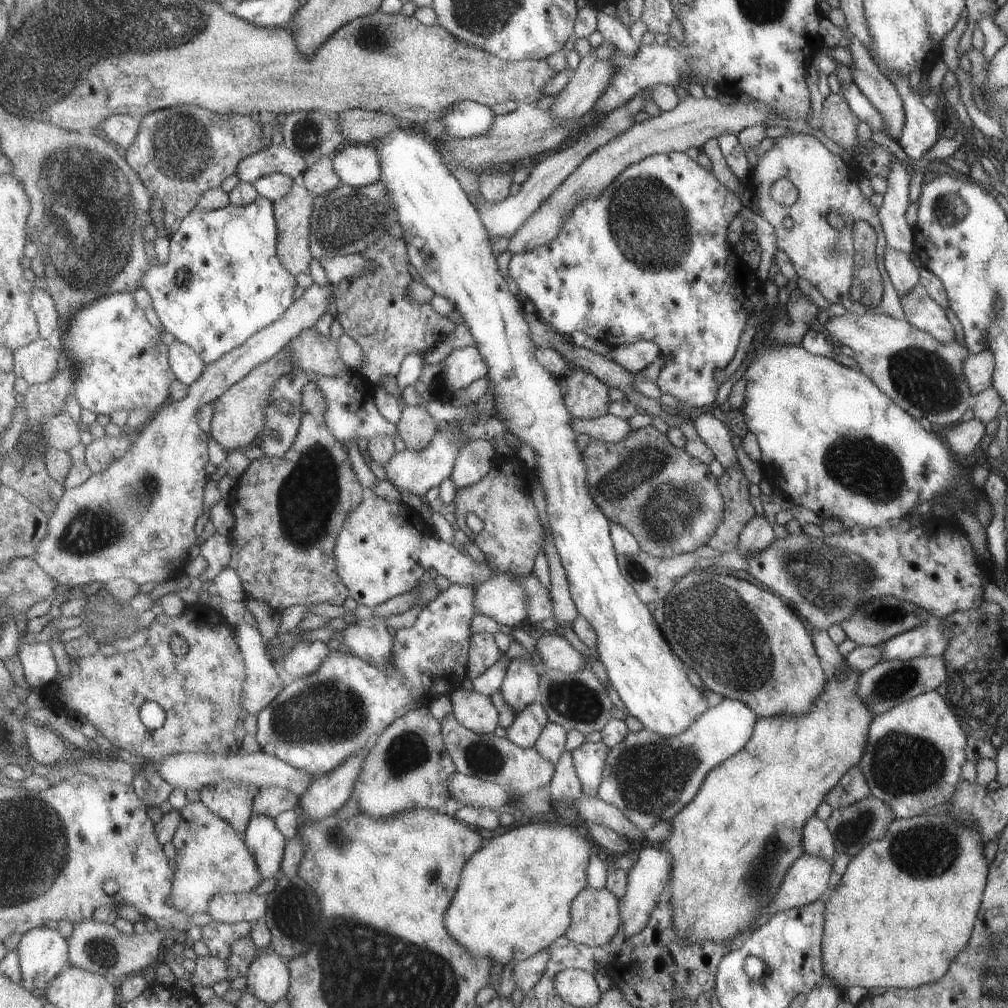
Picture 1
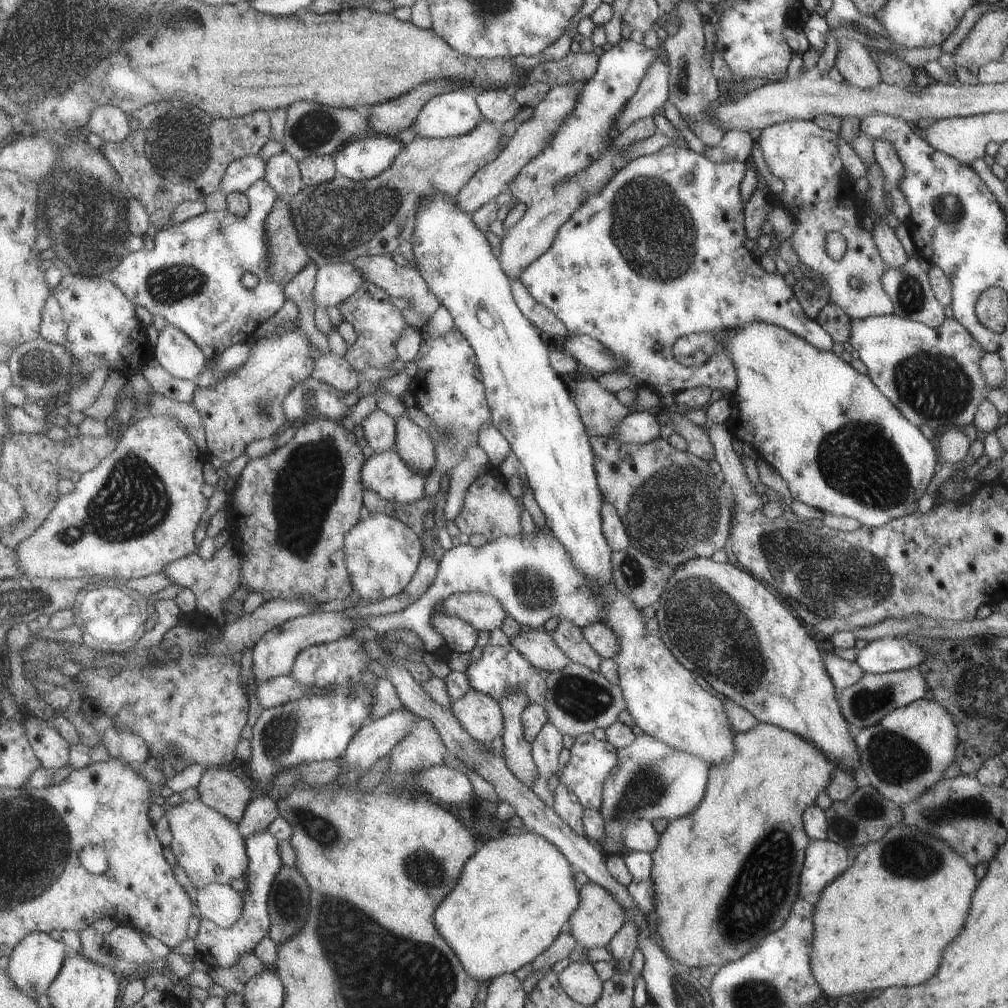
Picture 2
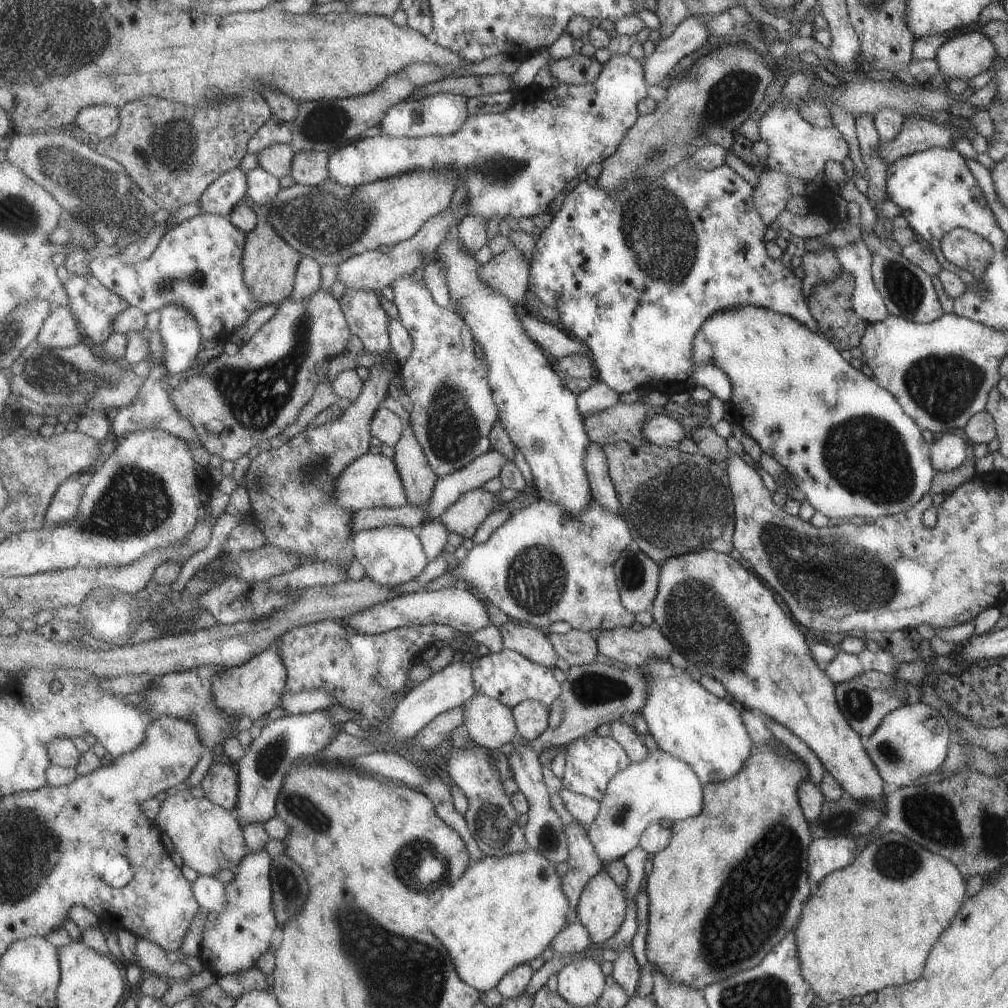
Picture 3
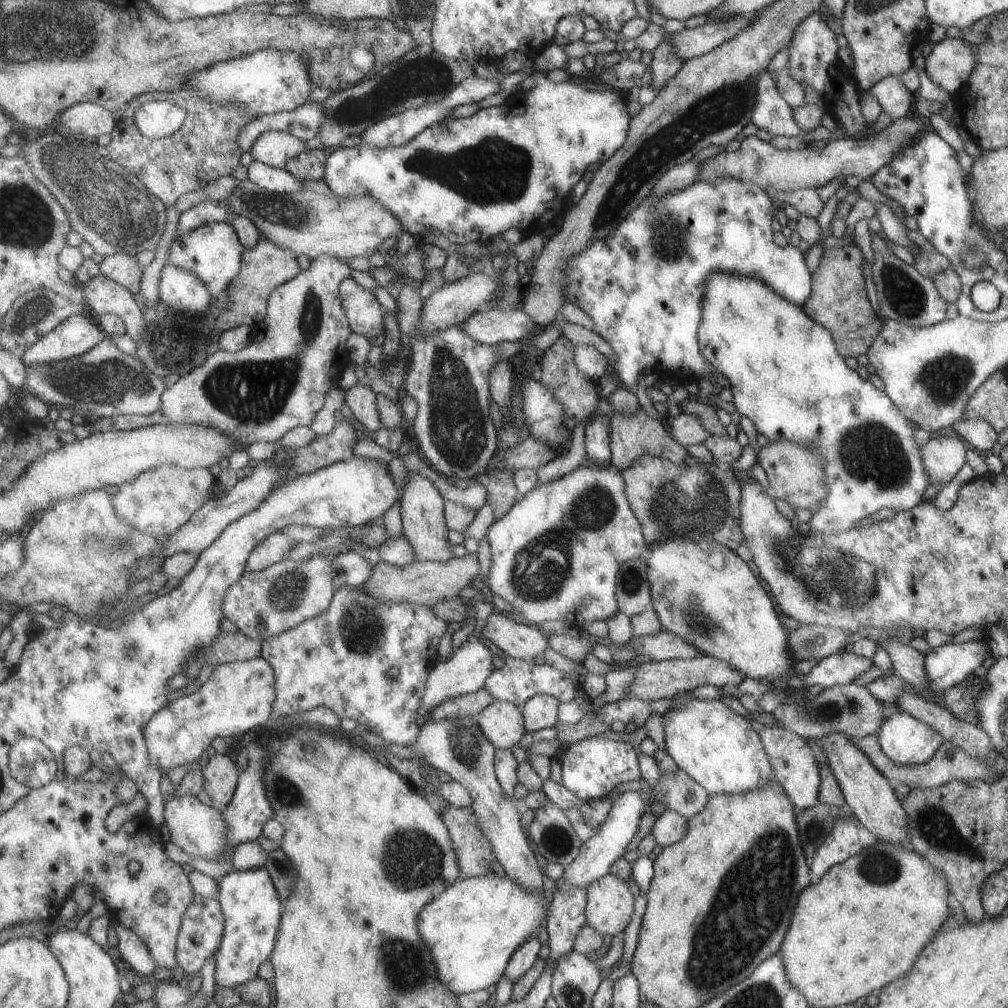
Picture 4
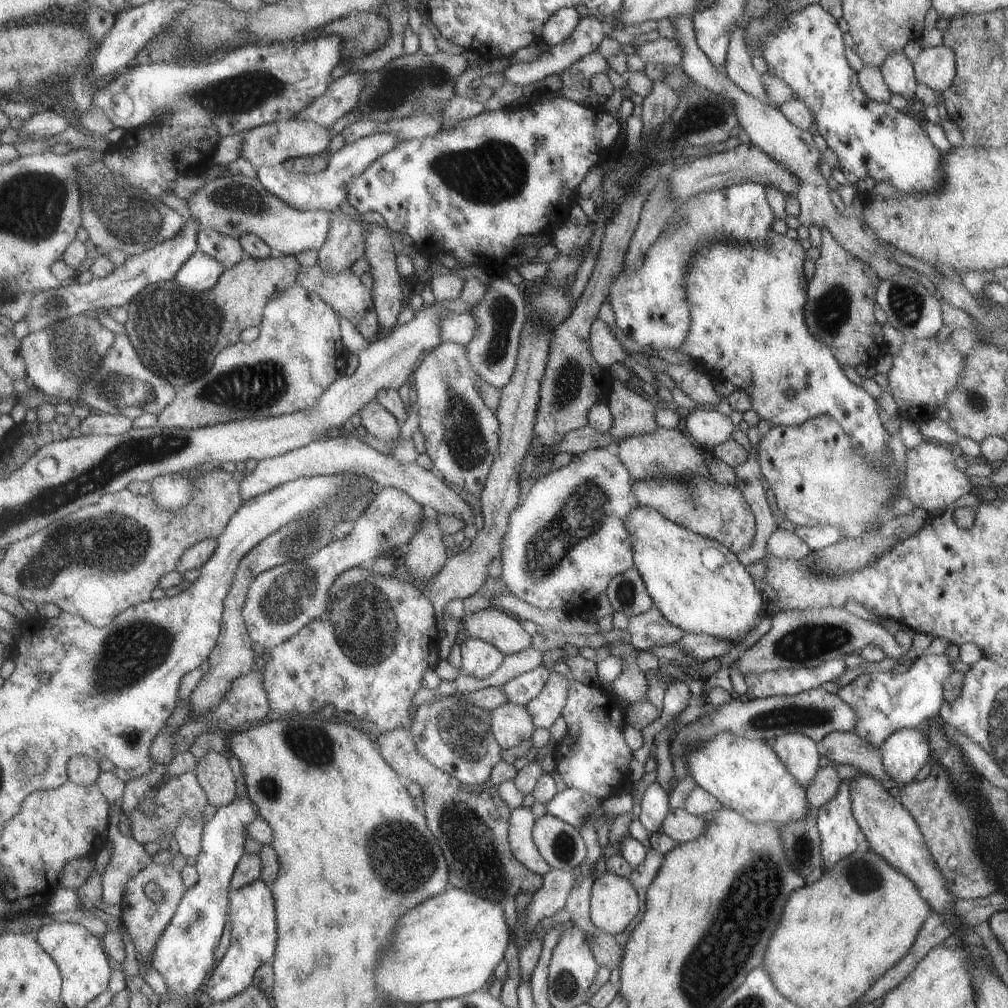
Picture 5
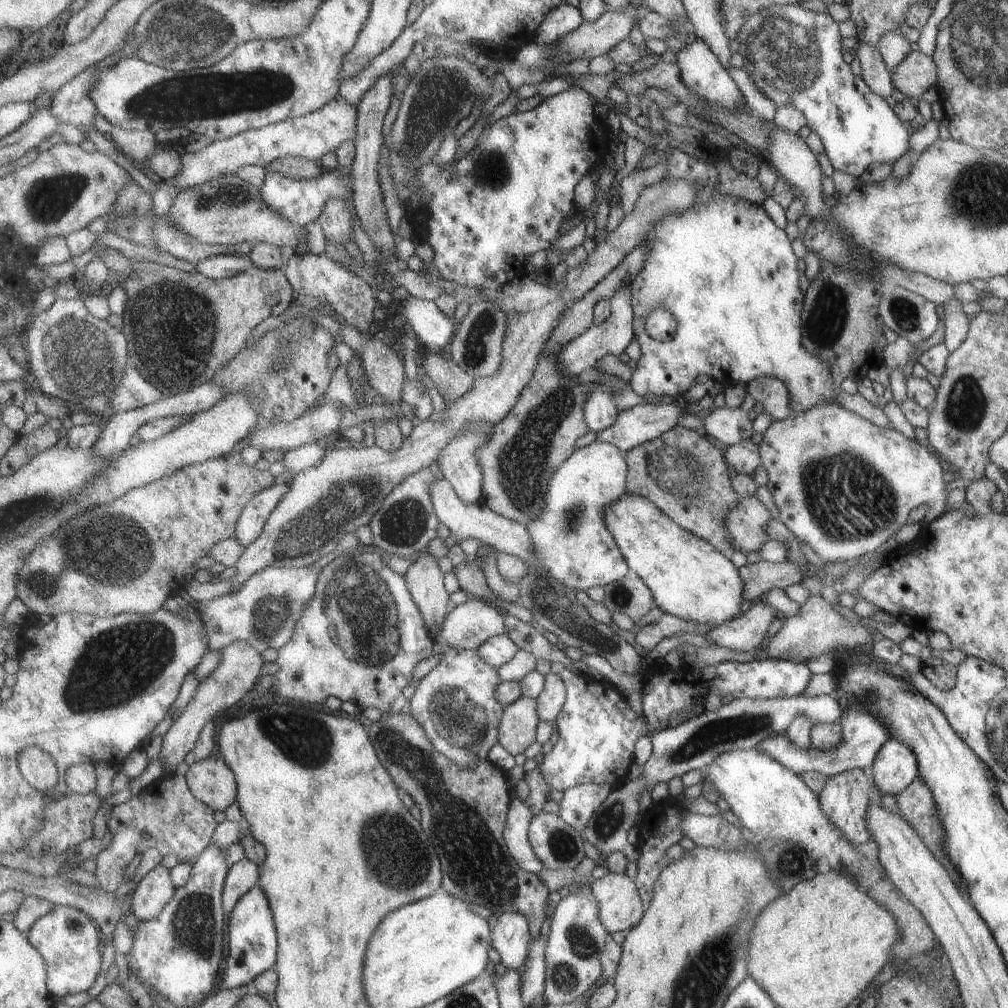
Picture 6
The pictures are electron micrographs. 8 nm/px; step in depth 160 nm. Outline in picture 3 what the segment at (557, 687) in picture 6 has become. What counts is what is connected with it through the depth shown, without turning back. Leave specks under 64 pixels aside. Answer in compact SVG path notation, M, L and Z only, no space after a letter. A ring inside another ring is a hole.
M526 700L512 709L518 732L527 741L541 736L550 727L550 707L541 701Z

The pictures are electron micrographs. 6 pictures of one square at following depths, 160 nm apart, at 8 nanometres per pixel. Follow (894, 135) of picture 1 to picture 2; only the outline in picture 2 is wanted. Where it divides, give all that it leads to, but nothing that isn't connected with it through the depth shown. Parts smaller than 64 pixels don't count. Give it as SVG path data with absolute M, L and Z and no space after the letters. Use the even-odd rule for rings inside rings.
M846 37L836 41L837 52L833 66L840 72L844 82L862 89L879 85L880 71L871 59L867 47Z

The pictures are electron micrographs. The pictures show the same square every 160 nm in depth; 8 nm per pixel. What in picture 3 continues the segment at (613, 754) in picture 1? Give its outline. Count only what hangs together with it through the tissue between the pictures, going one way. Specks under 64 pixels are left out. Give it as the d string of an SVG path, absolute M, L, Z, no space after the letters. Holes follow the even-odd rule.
M659 748L648 750L648 755L638 763L629 763L622 771L616 772L609 779L609 786L605 793L599 816L589 826L589 836L596 846L599 858L603 864L620 859L628 851L638 846L640 834L648 824L660 821L680 821L689 817L696 817L703 808L703 786L697 774L683 760L661 751Z

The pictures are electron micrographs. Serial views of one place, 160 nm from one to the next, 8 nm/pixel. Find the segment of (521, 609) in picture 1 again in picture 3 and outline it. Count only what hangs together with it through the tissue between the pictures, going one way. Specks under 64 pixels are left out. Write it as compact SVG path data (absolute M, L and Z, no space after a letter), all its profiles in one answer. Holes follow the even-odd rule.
M464 586L442 588L436 591L421 590L401 595L339 621L365 634L379 634L394 628L436 624L452 626L459 633L471 636L490 625L487 606ZM275 642L256 654L249 662L217 673L212 689L216 705L225 713L237 719L247 716L252 721L269 719L278 713L278 705L282 702L287 681L288 668L285 666L280 646Z

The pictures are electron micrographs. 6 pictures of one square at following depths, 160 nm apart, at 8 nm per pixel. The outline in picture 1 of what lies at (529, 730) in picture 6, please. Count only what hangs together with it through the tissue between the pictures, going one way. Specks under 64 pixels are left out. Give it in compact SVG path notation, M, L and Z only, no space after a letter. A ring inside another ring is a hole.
M457 687L449 696L457 720L470 731L486 735L500 726L500 710L490 696Z

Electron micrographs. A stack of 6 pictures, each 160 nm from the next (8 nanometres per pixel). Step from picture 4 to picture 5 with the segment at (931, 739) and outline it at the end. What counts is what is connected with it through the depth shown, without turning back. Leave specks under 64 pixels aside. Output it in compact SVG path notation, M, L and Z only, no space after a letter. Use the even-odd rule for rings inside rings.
M901 729L879 747L885 773L897 786L911 782L919 770L931 761L932 748L927 735L917 729Z

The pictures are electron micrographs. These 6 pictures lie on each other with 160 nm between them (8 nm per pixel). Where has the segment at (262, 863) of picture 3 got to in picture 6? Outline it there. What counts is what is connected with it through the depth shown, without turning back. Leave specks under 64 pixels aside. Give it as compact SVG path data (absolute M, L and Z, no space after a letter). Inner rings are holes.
M260 885L249 890L231 912L228 922L229 953L222 970L219 990L235 990L254 983L262 973L278 962L278 931L272 904Z

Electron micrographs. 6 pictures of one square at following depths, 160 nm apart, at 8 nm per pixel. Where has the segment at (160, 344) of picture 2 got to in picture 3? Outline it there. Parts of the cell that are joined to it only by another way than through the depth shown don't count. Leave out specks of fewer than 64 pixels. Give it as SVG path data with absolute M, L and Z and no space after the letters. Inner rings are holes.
M178 304L164 306L161 310L159 331L165 345L163 364L168 368L168 372L173 375L193 368L192 364L196 361L200 350L203 349L205 341L194 314Z

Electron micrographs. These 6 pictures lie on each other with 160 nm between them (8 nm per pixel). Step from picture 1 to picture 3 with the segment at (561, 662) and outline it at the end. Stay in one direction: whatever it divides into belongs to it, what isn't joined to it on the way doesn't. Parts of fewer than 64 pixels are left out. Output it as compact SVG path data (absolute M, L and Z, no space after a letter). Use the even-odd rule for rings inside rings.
M508 619L500 627L505 649L520 652L530 661L554 668L558 652L553 646L549 633L529 624Z

